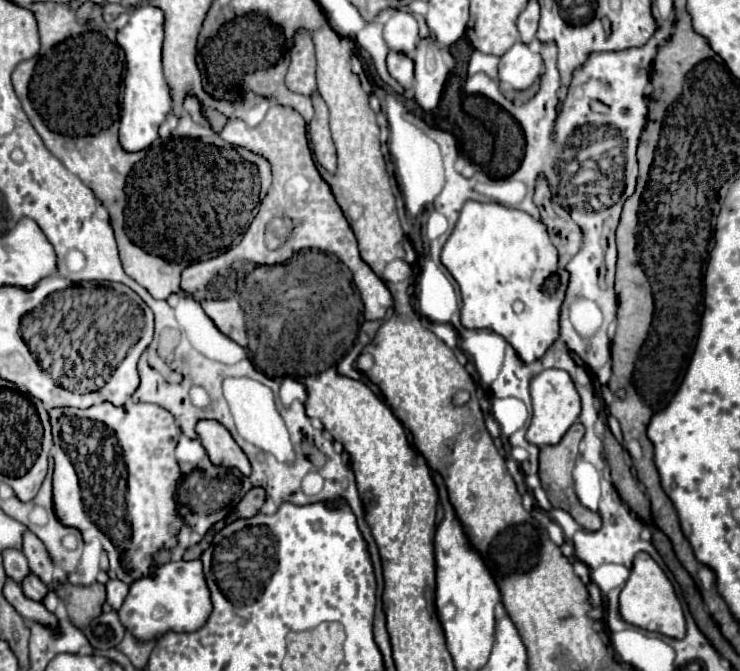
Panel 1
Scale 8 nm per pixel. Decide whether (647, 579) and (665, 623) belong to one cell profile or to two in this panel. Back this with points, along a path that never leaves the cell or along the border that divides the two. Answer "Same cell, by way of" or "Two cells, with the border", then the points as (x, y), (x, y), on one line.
Same cell, by way of (656, 600)

